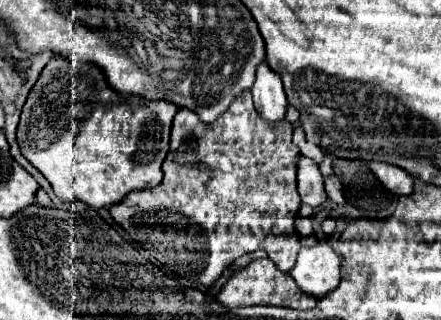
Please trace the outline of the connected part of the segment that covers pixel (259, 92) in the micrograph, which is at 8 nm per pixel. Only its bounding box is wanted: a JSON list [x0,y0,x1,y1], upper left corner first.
[253,62,287,124]

